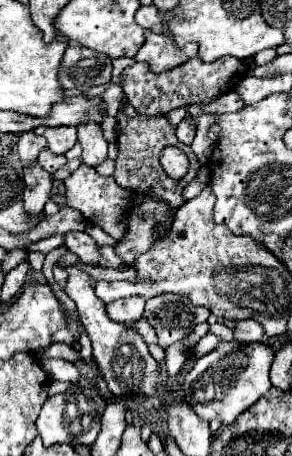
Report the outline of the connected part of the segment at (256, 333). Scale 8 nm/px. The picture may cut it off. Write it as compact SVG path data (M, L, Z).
M238 320L234 326L234 340L238 342L260 342L264 336L264 330L256 320Z

